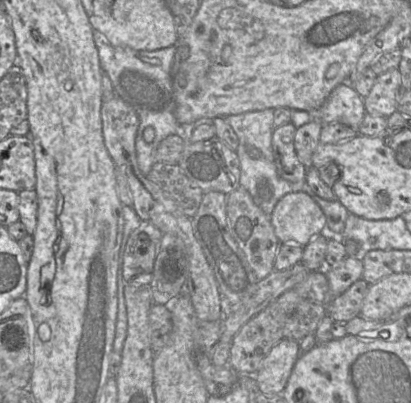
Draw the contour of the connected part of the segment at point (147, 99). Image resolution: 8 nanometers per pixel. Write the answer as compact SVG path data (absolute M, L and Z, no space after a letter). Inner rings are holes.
M93 30L93 41L98 51L100 67L104 74L106 74L109 77L111 85L116 95L119 96L127 104L129 104L138 116L139 124L135 139L136 156L141 172L144 175L147 175L152 169L152 166L156 163L156 151L158 145L163 139L170 135L176 135L185 142L188 142L191 138L191 134L194 128L197 125L203 124L205 122L212 122L212 120L198 120L191 124L180 124L176 120L176 103L174 98L173 83L171 77L171 68L176 53L175 45L155 51L138 51L131 48L111 45L106 39L106 37L97 30ZM147 127L152 127L155 131L154 141L149 144L143 138L143 132Z

